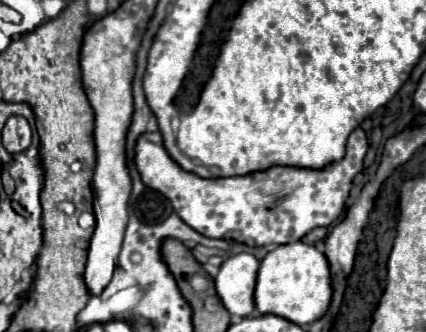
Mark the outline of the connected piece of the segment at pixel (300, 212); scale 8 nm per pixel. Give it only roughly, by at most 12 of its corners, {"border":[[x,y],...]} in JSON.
{"border":[[162,135],[134,163],[198,233],[250,247],[332,225],[368,139],[322,171],[270,167],[202,179]]}

